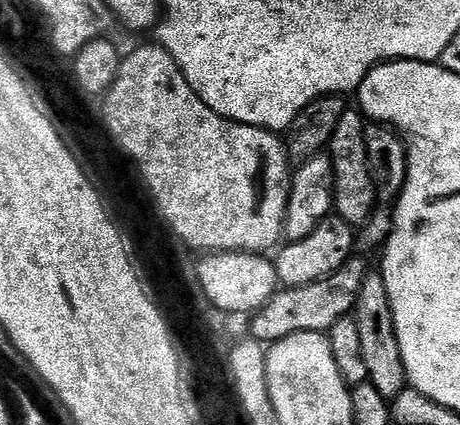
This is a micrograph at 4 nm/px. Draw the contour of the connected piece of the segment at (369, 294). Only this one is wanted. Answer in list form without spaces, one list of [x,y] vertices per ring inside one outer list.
[[[369,270],[364,276],[354,318],[362,341],[362,358],[366,361],[368,382],[374,385],[374,389],[378,389],[378,393],[382,393],[384,399],[391,401],[409,386],[409,381],[402,361],[402,349],[398,349],[394,313],[390,309],[390,293],[386,293],[386,281],[379,270]]]

